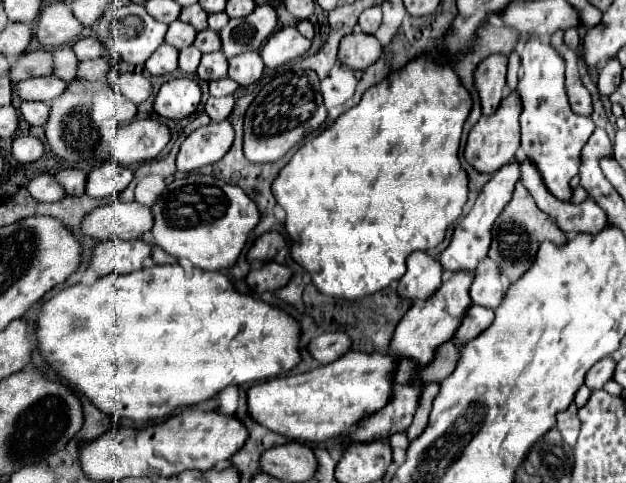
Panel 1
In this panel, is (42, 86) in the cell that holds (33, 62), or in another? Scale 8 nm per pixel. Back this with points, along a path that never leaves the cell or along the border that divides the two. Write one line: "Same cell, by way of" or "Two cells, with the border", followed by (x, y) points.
Two cells, with the border (16, 84), (21, 81), (26, 81), (27, 79), (37, 77), (50, 77), (54, 74)

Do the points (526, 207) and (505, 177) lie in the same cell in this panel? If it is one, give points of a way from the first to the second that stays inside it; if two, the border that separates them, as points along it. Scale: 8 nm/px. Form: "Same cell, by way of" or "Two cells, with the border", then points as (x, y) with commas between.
Two cells, with the border (488, 257), (493, 225), (503, 212), (505, 205), (512, 199), (515, 185), (520, 182)

